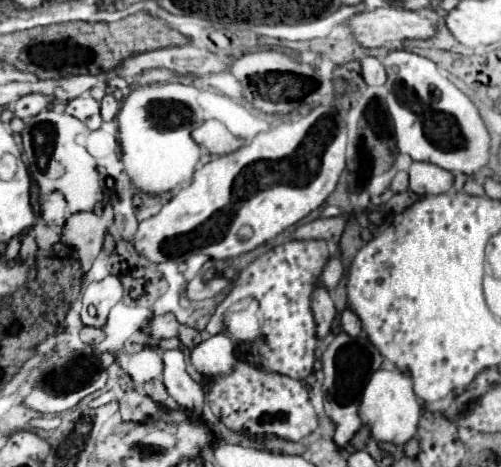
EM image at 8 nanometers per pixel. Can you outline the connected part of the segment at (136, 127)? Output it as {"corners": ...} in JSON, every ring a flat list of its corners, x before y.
{"corners":[[155,83,155,85,135,87,127,95,127,99,123,101,123,105,117,113,121,159,123,159,123,165,125,165,125,173,129,175,133,185,139,187,139,191,143,191,147,195,153,195,153,197,161,197,161,195,173,191,175,187,179,187,183,183,191,183,193,171,195,171,195,167,201,159,201,145,197,145,193,141,191,131,205,121,205,111,197,103,197,95,199,95,199,89,193,87,193,85]]}

